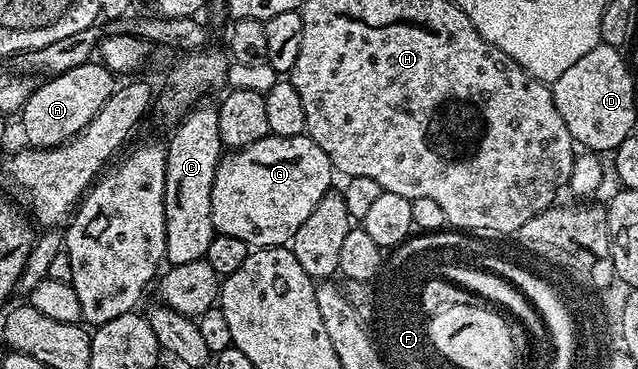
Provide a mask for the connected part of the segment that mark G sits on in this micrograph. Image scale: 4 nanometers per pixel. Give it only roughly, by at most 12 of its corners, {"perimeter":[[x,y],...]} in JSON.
{"perimeter":[[307,135],[216,166],[212,228],[280,247],[333,188]]}

